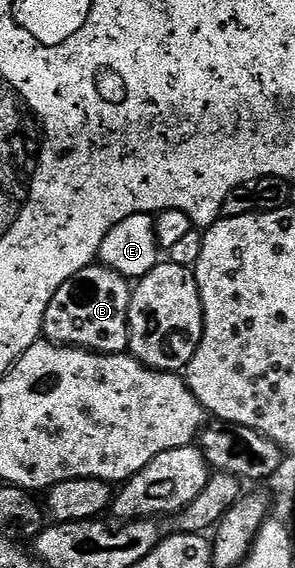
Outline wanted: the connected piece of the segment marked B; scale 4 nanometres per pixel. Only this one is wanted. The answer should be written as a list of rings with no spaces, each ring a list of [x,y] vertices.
[[[92,266],[81,270],[57,294],[53,294],[53,302],[49,302],[49,310],[45,310],[43,336],[50,343],[61,344],[69,348],[86,348],[88,352],[97,352],[104,356],[114,356],[128,351],[131,342],[131,327],[127,319],[131,309],[133,288],[127,277],[114,272],[112,268]]]

